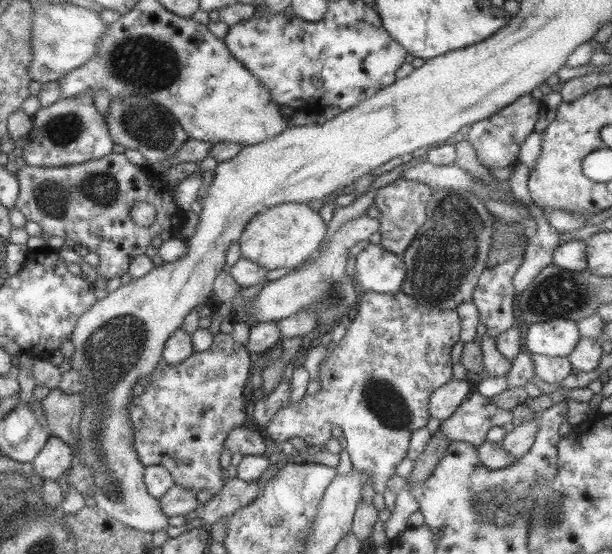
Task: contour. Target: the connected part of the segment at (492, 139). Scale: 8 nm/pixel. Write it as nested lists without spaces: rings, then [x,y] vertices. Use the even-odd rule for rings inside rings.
[[[528,93],[502,107],[490,117],[468,126],[466,139],[476,151],[476,157],[482,167],[489,171],[518,163],[517,158],[522,141],[540,127],[540,118],[538,117],[540,106],[543,106],[542,103],[534,99],[531,93]]]

